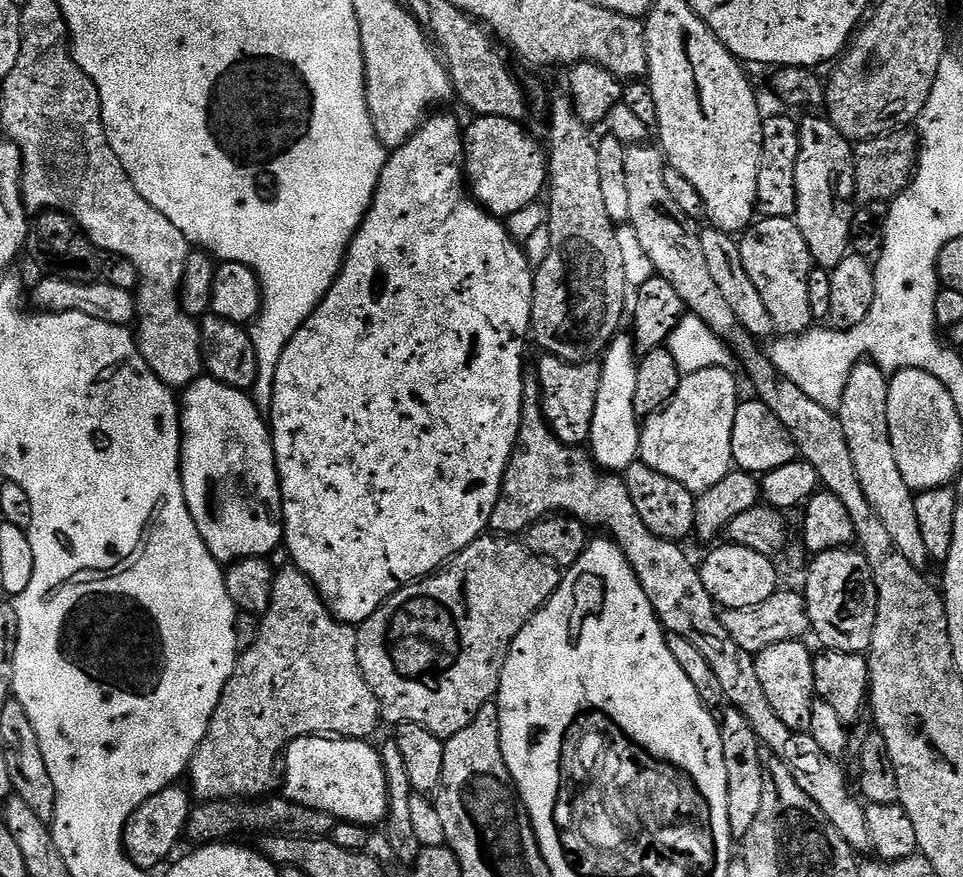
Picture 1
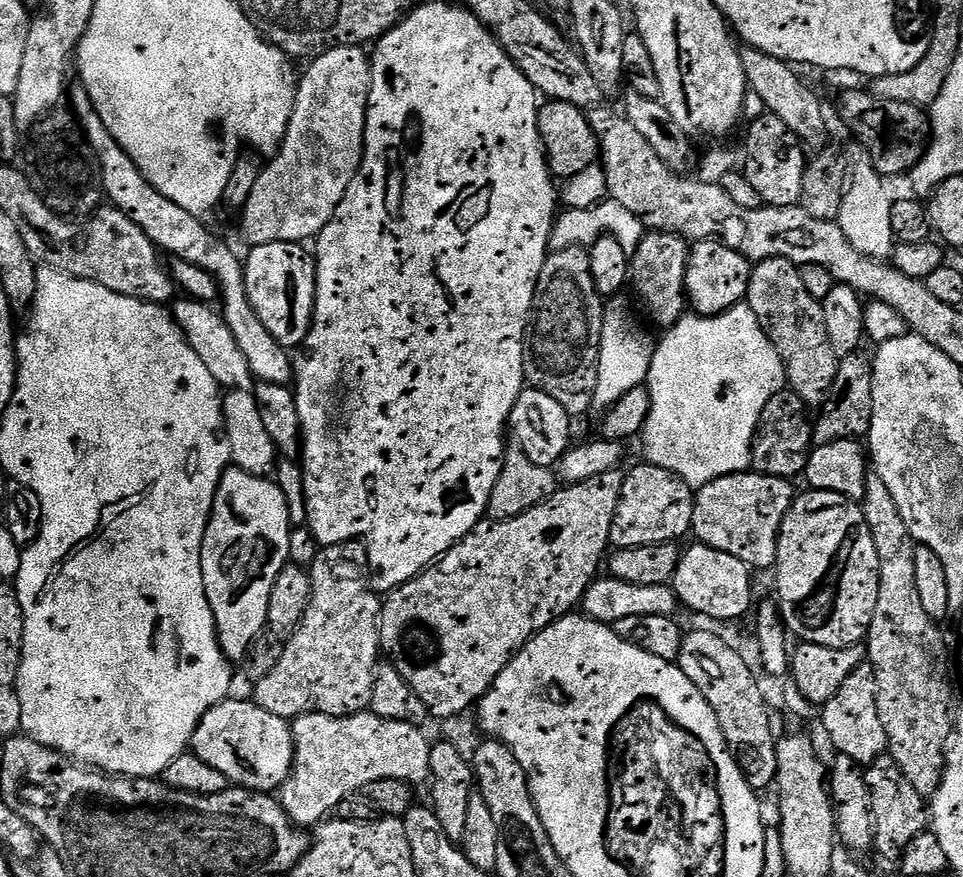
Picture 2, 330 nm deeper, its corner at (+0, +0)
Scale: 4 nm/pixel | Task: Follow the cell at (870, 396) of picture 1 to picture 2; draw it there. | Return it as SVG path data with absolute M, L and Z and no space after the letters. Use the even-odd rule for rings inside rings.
M861 158L856 165L851 165L850 179L847 181L838 223L842 234L863 256L869 256L871 260L884 262L892 255L894 241L890 230L890 210L893 197L888 196L888 188L885 177L881 176L867 159Z

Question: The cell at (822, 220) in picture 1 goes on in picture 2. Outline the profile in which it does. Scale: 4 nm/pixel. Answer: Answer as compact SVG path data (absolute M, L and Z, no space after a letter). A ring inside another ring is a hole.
M745 47L740 57L751 95L758 97L767 111L782 118L782 122L794 130L801 144L812 150L823 149L828 140L828 120L824 117L824 108L820 105L819 98L804 85L803 78L796 73L799 71L783 60L759 52L757 48Z

